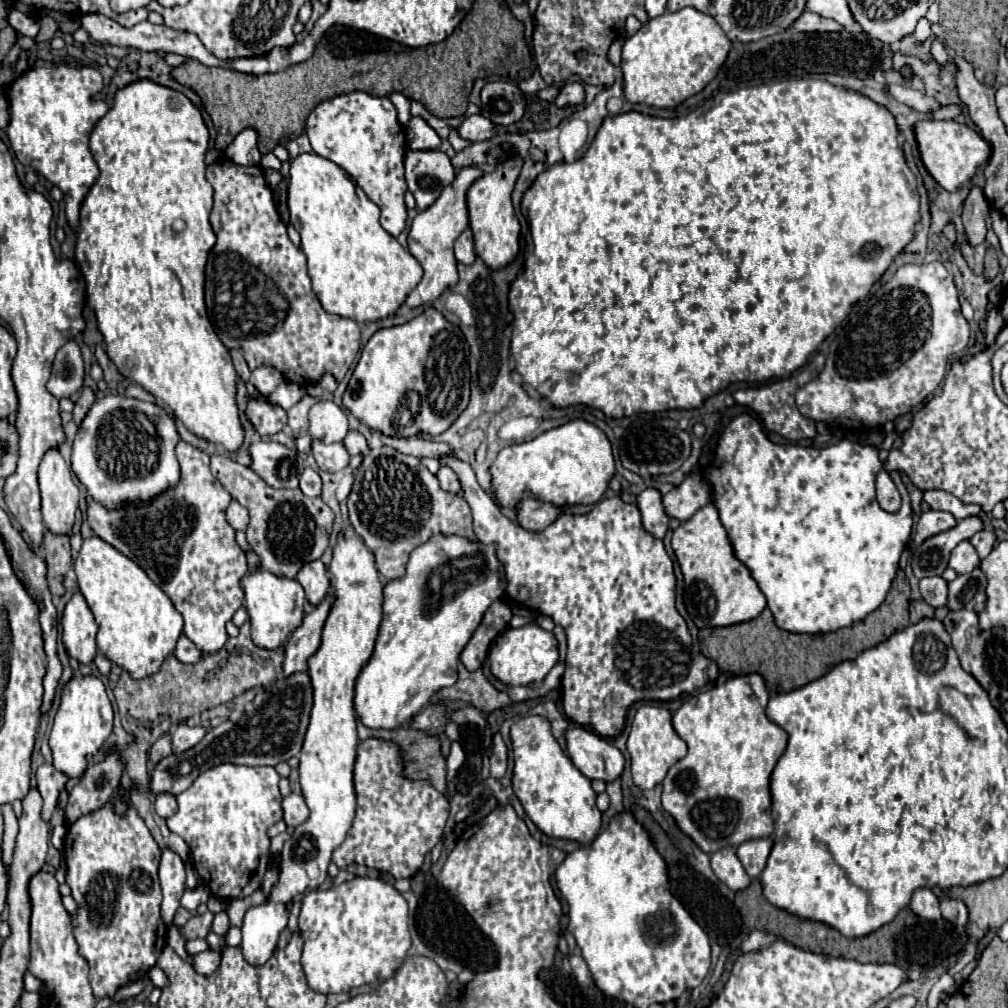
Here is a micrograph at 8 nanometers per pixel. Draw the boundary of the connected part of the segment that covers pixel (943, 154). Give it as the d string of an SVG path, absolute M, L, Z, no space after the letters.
M933 119L919 121L915 133L917 133L917 143L925 167L937 179L937 183L947 191L959 191L963 185L967 185L977 173L977 169L987 165L993 151L987 139L983 139L969 125L957 121L933 121Z

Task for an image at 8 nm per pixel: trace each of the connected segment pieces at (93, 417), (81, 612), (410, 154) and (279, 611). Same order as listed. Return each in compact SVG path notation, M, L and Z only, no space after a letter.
M107 395L97 399L83 419L75 443L73 443L73 473L79 483L85 487L85 493L103 505L105 509L121 509L125 505L151 503L155 497L173 489L179 483L179 461L175 457L175 447L179 443L179 433L175 419L159 405L141 399L131 399L123 395Z
M79 591L67 603L61 617L61 627L63 627L61 639L67 655L77 659L79 663L85 665L91 663L97 655L97 645L95 645L97 623Z
M407 151L405 155L405 179L409 191L417 201L417 209L427 209L455 179L455 169L449 157L439 151Z
M261 567L249 571L241 579L241 587L243 587L243 593L245 593L245 609L249 611L253 641L259 647L265 647L265 649L283 647L289 633L295 631L301 625L303 605L305 605L303 587L295 579L269 573Z

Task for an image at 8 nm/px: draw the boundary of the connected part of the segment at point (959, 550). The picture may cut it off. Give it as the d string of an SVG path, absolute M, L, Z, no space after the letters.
M961 541L953 551L949 559L949 567L955 569L959 575L969 573L975 567L981 565L981 559L977 557L977 551L973 551L973 545L969 541Z

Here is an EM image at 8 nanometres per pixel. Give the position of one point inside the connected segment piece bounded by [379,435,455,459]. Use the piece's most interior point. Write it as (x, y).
(415, 446)

